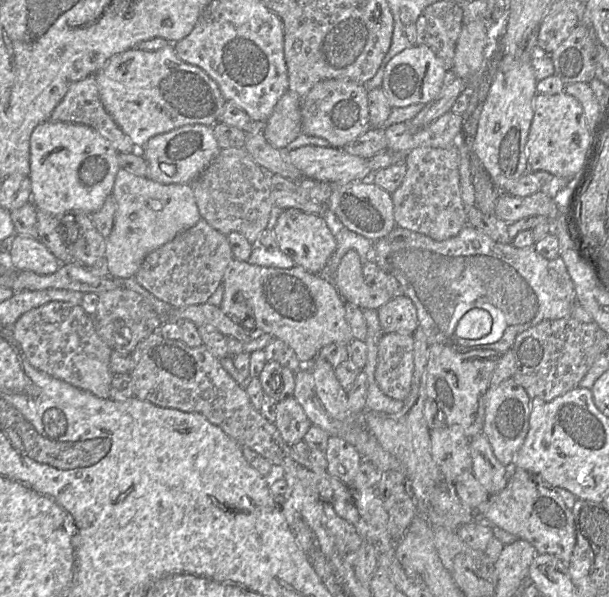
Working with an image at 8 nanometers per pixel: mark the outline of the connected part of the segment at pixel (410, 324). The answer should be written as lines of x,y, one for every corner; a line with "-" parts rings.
405,295
392,297
377,312
383,334
395,332
413,335
419,327
416,307

